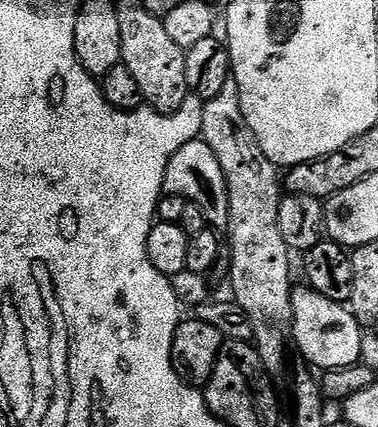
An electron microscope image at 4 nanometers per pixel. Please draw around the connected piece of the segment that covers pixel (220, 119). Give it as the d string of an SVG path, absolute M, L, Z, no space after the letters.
M230 80L223 84L219 96L206 98L203 102L203 124L199 135L202 142L215 152L219 164L223 168L223 176L227 176L227 196L231 204L229 225L227 227L227 258L229 254L229 286L233 289L232 301L237 303L253 325L252 345L259 352L259 360L271 376L285 366L285 353L291 350L291 331L293 328L293 266L289 263L291 251L287 240L283 240L283 232L279 228L279 204L283 197L283 178L277 167L267 156L263 156L263 148L259 148L259 140L255 140L255 132L247 128L247 120L243 116L243 108L239 100L237 83Z

